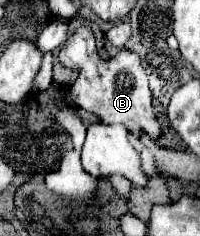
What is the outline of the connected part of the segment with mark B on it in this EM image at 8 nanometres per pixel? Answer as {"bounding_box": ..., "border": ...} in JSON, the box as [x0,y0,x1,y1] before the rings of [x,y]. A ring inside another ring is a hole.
{"bounding_box":[59,25,161,139],"border":[[[83,25],[75,29],[69,43],[61,47],[59,61],[69,69],[79,71],[77,81],[69,85],[69,101],[73,105],[99,115],[107,125],[125,125],[133,135],[147,133],[153,139],[161,135],[161,125],[157,123],[157,117],[151,107],[149,81],[137,53],[129,49],[121,49],[115,57],[103,61],[97,55],[93,31]]]}

